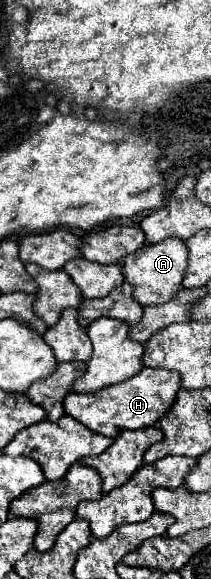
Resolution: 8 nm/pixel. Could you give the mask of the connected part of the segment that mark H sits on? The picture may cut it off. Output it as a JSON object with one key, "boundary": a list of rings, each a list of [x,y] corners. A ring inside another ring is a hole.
{"boundary":[[[143,368],[131,380],[103,388],[99,392],[91,394],[69,392],[65,396],[65,412],[77,418],[81,424],[85,424],[89,430],[115,438],[121,430],[137,430],[153,426],[175,404],[179,390],[181,390],[181,378],[177,372],[163,368]]]}

